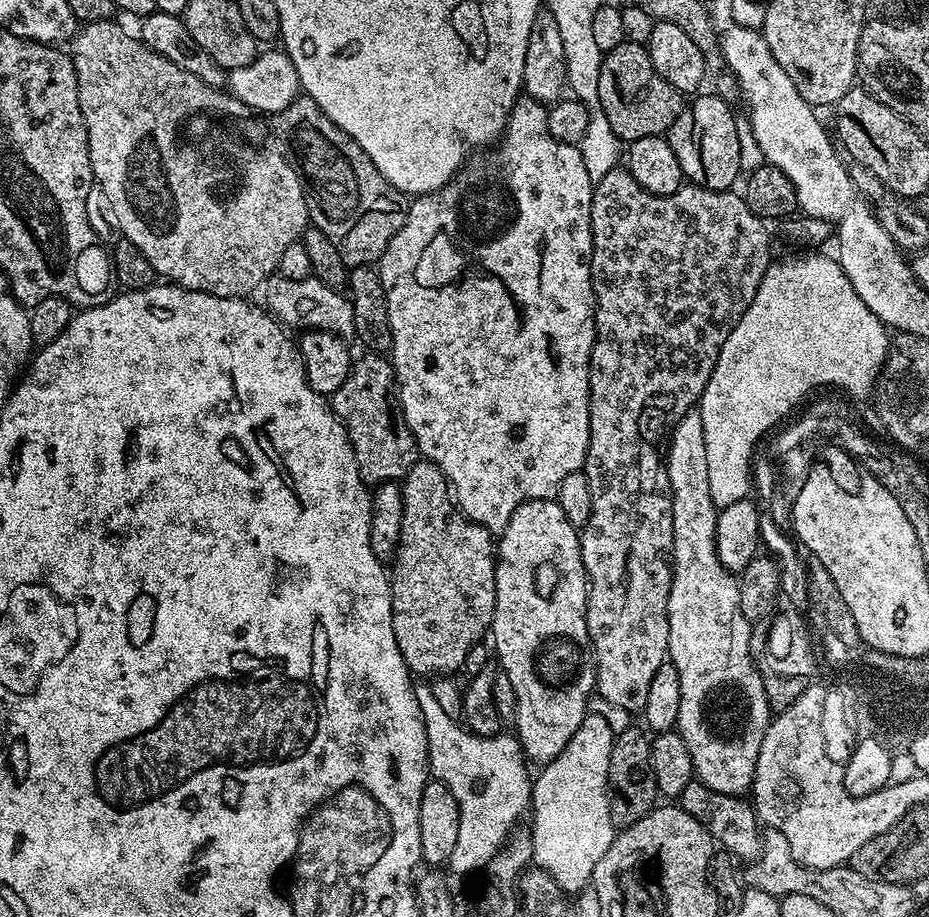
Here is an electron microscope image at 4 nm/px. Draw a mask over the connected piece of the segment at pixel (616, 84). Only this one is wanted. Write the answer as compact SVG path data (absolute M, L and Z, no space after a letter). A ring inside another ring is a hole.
M627 38L614 46L614 50L604 53L598 74L598 98L600 108L606 114L606 122L610 122L610 130L614 130L621 142L664 136L670 126L674 126L686 103L680 91L663 80L658 70L654 70L647 47Z

